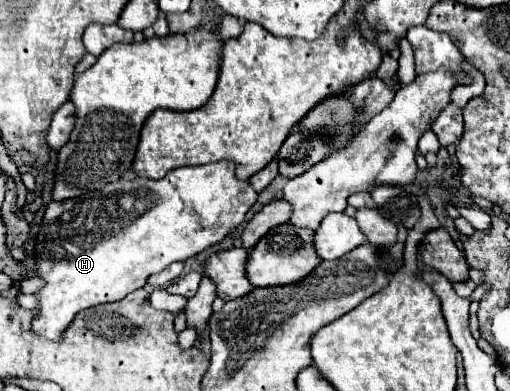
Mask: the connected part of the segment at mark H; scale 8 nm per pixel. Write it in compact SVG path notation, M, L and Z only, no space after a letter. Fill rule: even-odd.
M229 160L183 166L169 170L165 178L135 178L117 180L107 184L99 192L89 192L83 198L71 198L63 202L49 202L39 234L35 240L35 274L43 278L43 288L35 294L37 306L33 308L31 330L49 340L61 340L63 332L77 316L77 312L125 298L129 292L145 286L147 278L161 272L165 266L177 260L187 260L209 246L219 244L231 234L243 220L247 210L257 202L257 194L249 182L235 178L235 164Z

